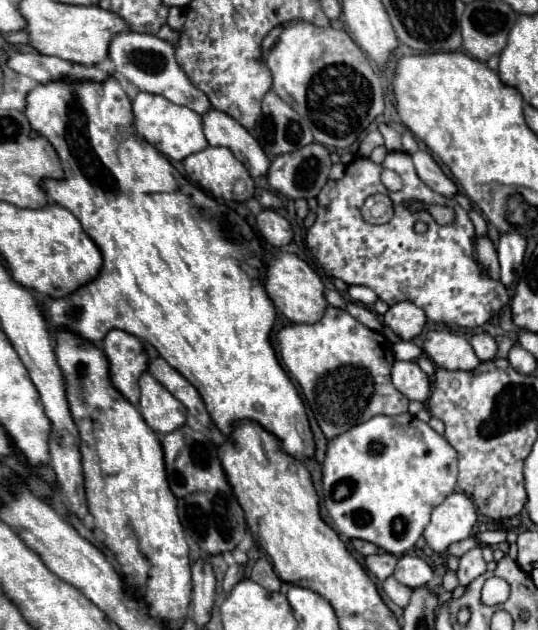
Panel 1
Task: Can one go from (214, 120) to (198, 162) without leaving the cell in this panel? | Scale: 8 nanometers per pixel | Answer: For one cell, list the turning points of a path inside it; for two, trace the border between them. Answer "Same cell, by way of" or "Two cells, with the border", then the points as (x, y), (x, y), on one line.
Two cells, with the border (209, 145), (231, 149), (233, 155), (247, 167), (254, 179)

